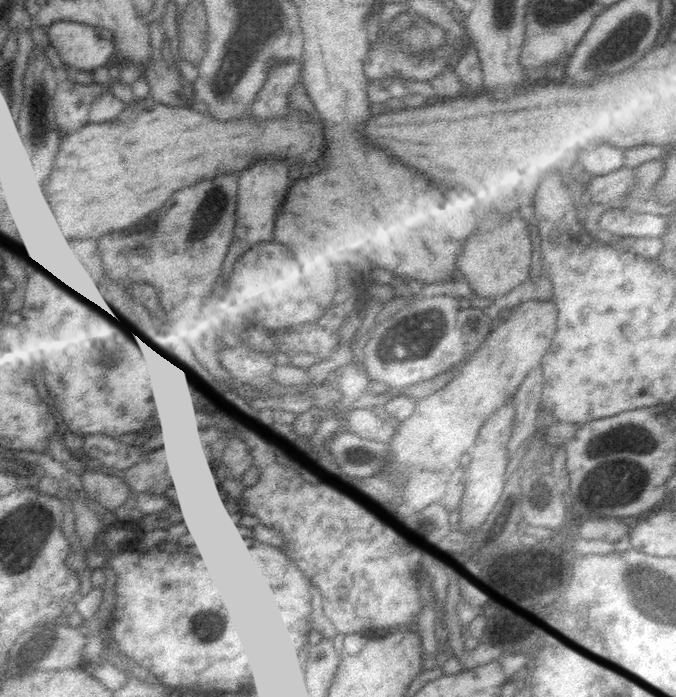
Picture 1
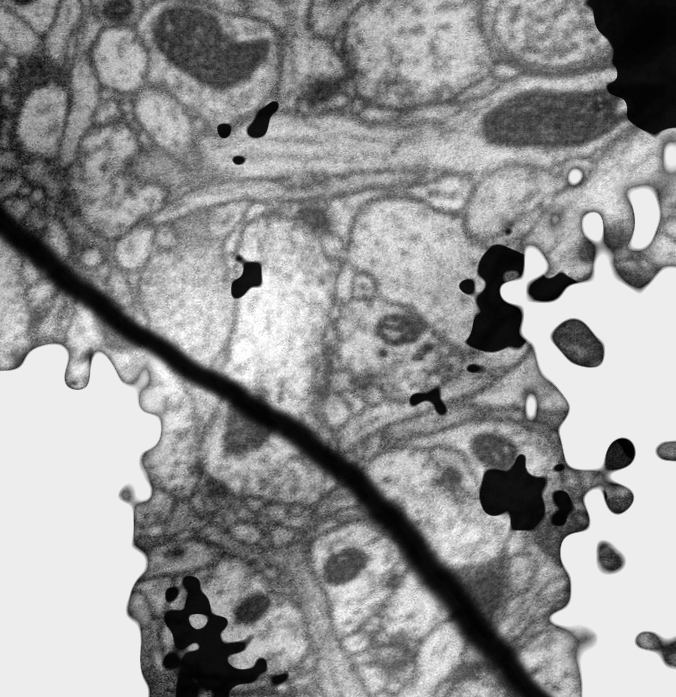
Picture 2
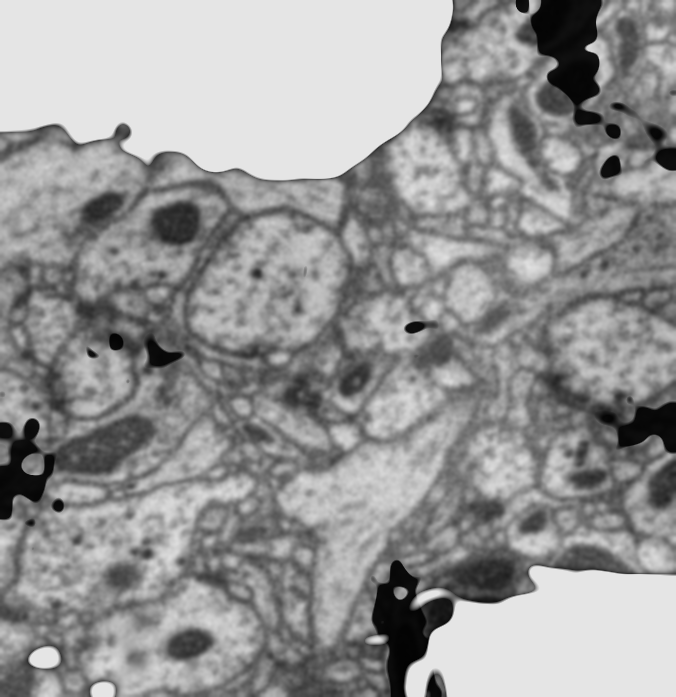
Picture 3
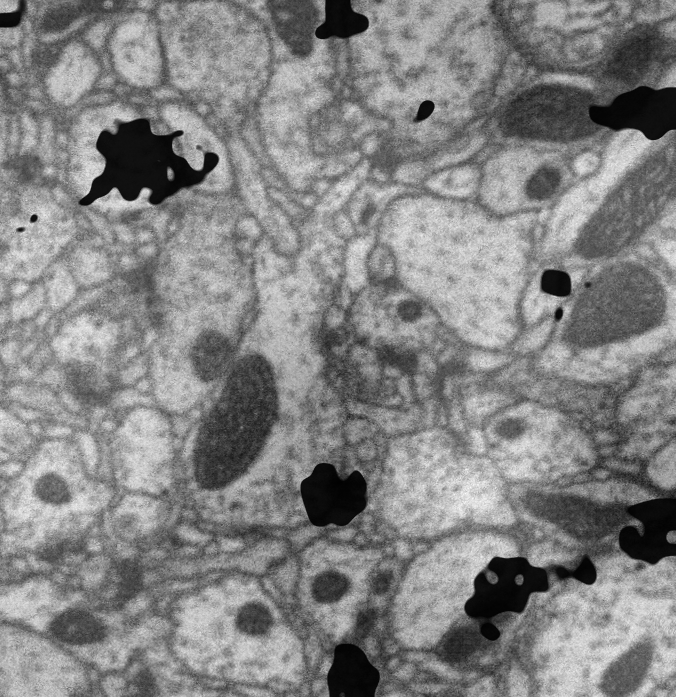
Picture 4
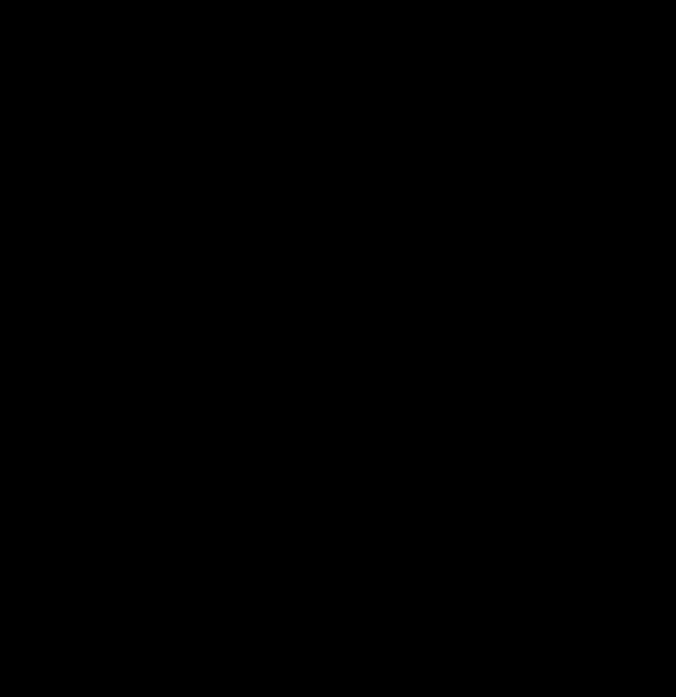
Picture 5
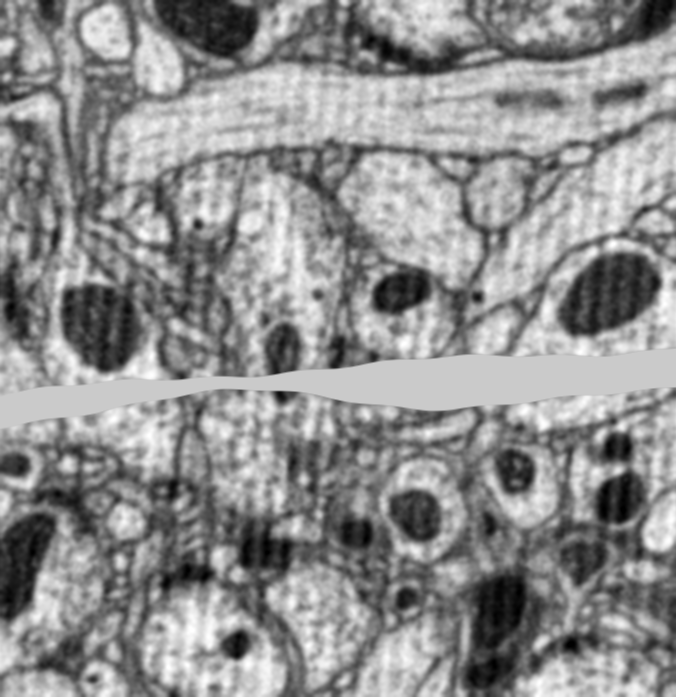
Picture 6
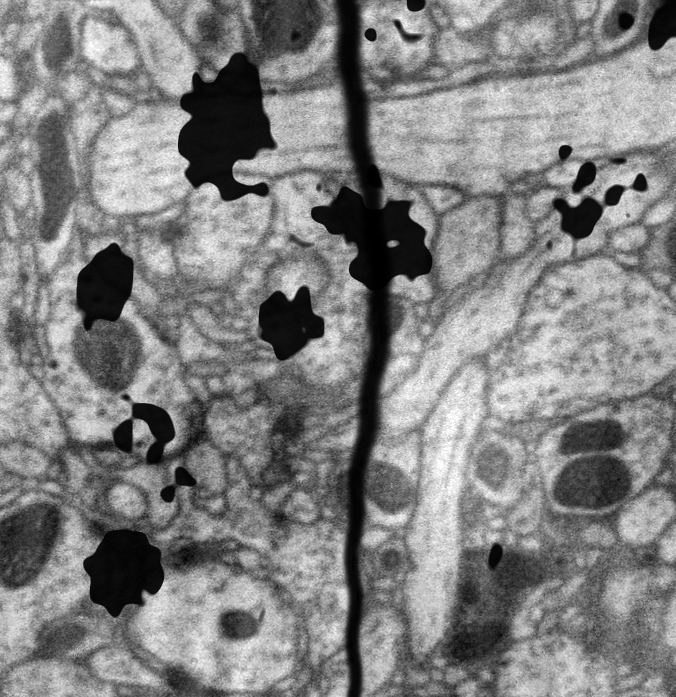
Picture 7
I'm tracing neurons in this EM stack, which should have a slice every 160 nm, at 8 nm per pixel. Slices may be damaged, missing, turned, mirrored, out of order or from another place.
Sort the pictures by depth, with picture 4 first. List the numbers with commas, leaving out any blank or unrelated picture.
4, 2, 6, 7, 1, 3

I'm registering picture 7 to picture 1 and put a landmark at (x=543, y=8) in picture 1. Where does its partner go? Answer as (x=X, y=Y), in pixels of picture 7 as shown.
(x=520, y=11)

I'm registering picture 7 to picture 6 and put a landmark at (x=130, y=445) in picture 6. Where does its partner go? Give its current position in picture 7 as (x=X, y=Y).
(x=137, y=434)

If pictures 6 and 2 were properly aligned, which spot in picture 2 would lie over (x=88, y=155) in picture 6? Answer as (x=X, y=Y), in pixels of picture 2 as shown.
(x=75, y=189)

